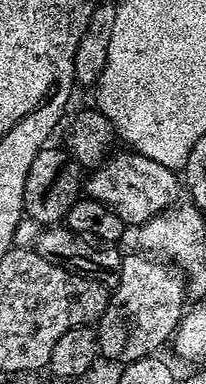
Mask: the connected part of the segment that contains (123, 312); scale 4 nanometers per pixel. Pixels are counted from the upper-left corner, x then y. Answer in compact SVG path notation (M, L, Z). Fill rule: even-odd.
M138 254L123 255L119 281L110 292L105 313L97 321L99 354L104 360L116 359L119 365L155 355L158 347L176 334L185 310L185 283L180 272L150 254Z

